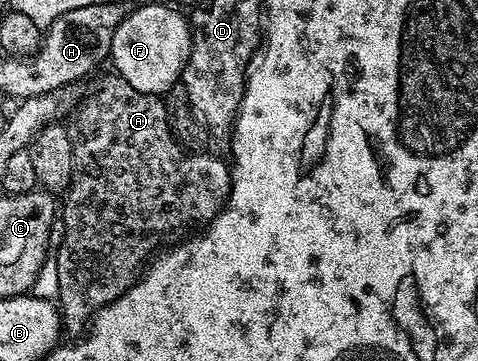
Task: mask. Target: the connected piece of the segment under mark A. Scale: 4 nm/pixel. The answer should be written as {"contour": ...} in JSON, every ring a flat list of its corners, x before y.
{"contour":[[110,75,98,93,83,103,82,110,68,121,68,128,74,148,74,174,60,201,62,242,52,268,58,281,56,301,62,307,91,305,91,310,97,311,133,287,144,263,151,260,165,237,197,221,209,223,222,210,230,197,230,165,207,151,183,149,168,127,165,100,153,93,136,91,117,75]]}

